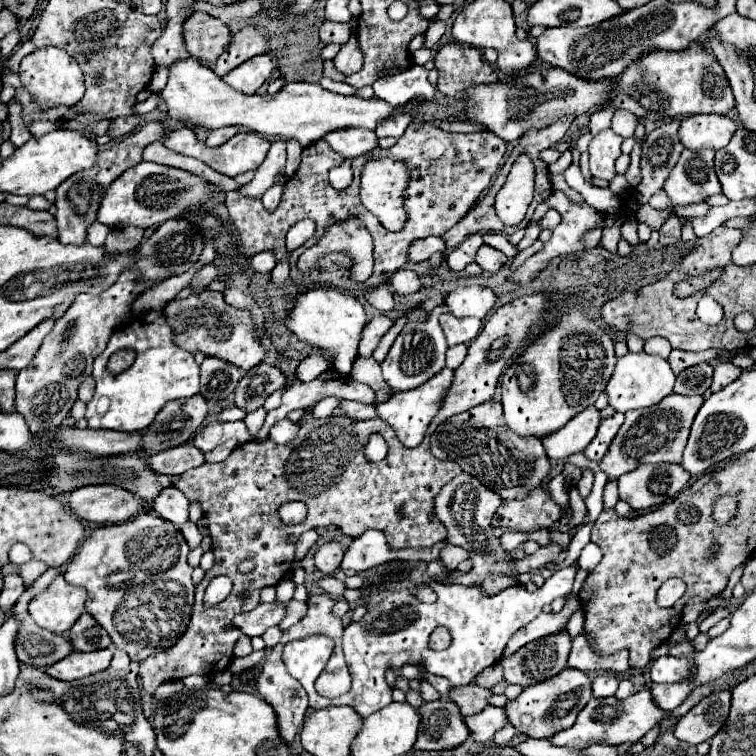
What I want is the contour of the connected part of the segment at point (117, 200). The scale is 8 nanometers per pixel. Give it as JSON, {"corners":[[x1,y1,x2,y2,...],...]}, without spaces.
{"corners":[[140,162,134,168,128,168,122,176,118,176,108,192,104,194,98,210,98,222,114,228,114,226,138,226,138,228,148,228,154,224,162,224,186,208,196,208,202,206,214,192,218,192,216,186,204,182,202,178,170,168,170,166,160,166,154,162]]}

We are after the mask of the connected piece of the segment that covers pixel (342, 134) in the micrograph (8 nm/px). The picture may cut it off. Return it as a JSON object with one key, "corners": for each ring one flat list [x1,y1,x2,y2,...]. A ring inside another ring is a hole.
{"corners":[[334,130,332,134,324,134,324,138,332,150,342,154,346,162,352,162,354,158,368,154,372,148,378,146,378,138,372,130]]}

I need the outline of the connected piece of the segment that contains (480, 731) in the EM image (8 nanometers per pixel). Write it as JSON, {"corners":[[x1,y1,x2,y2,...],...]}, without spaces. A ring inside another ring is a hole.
{"corners":[[486,706,480,714,464,716,464,722,476,742,488,742,506,724,506,714,502,708]]}

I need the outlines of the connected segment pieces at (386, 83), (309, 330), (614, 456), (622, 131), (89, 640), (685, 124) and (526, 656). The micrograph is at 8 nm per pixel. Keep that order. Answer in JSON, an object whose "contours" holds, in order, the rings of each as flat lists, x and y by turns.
{"contours":[[[412,66,396,76,384,76,372,84,374,94,386,100,390,106,404,106,416,94,424,94,428,100,436,94,436,88,428,82,424,66]],[[314,286,304,290,292,304,292,310,286,316,288,330,294,332,302,342,318,348,324,354,332,356,332,368,340,374,350,374,352,364,358,356,358,342,366,326,364,306,348,292,330,290,324,286]],[[670,394,660,404,652,408,640,408,626,412,626,422,618,430,612,440,606,456,600,462,600,468,608,474,608,478,618,478,638,464,658,464,658,462,680,462,684,446,688,442,690,426,700,406,704,404,702,396,680,396]],[[616,110,614,118,612,118,612,130,616,134,620,134,622,138,630,138,634,134,638,122,640,122,640,118,636,114,632,114,630,110]],[[84,612,76,620,72,630,68,632,68,638,70,638,74,650,80,650,80,652,104,650,104,648,108,648,112,644,108,632,88,612]],[[700,114,682,120,680,140,690,150,702,150,702,148,720,150,728,146,732,132,736,130,738,130,738,122,728,116]],[[560,632,522,646,518,652,500,660,508,684,530,686,544,682,566,668,570,654,570,636]]]}

